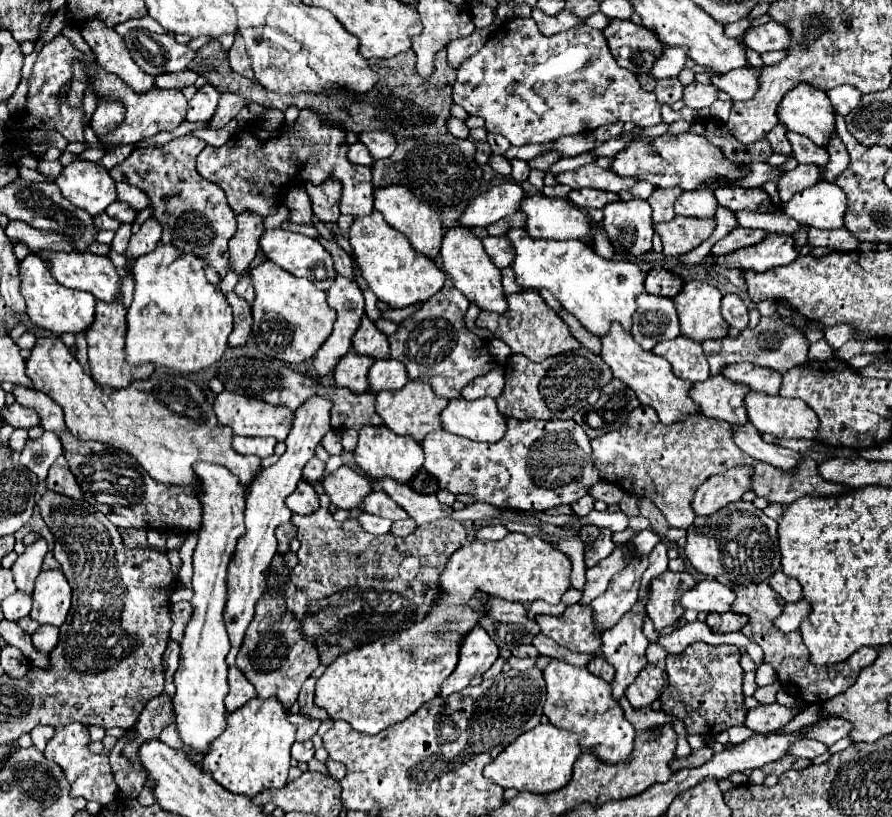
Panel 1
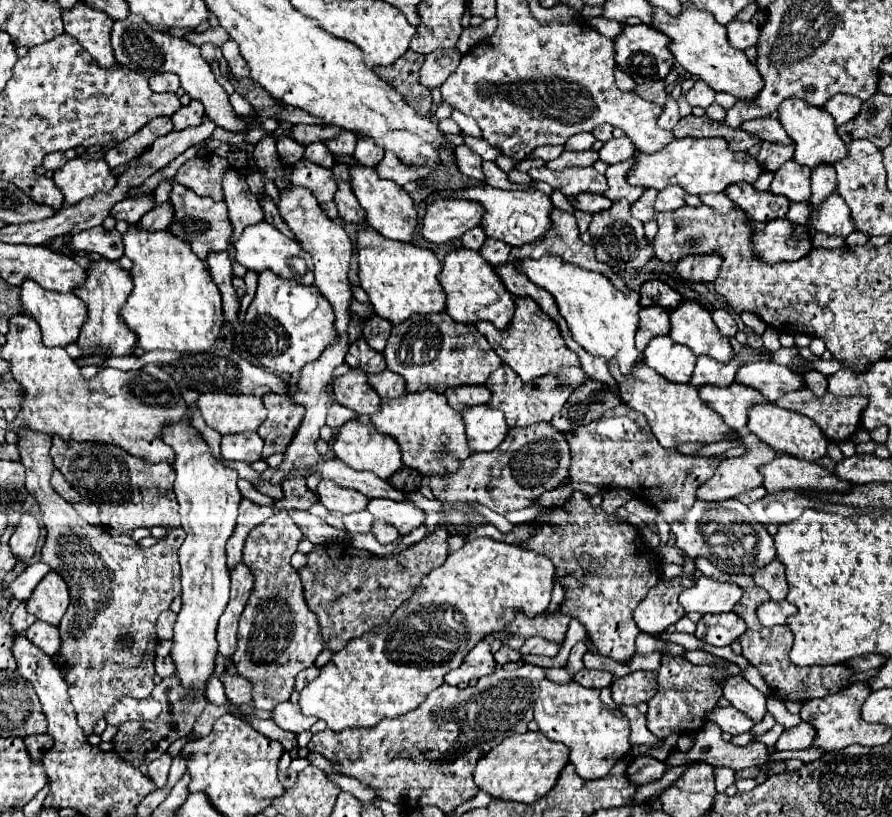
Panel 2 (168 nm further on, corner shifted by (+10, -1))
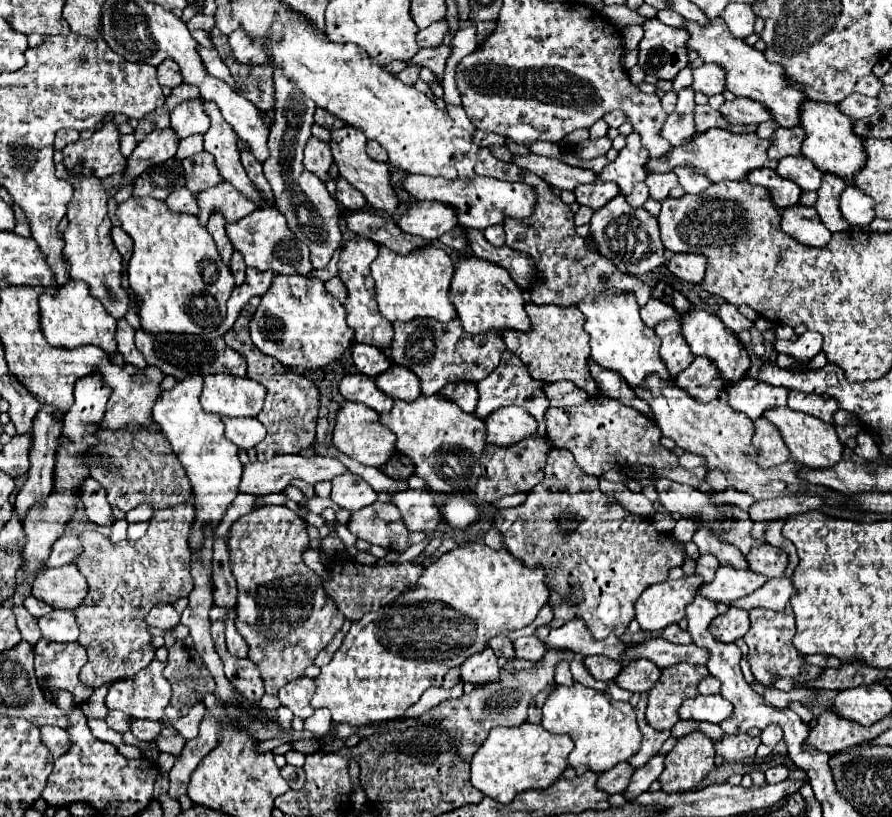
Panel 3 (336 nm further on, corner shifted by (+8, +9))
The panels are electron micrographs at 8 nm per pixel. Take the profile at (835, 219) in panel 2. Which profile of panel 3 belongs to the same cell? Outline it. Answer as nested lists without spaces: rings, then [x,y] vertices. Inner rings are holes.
[[[847,187],[841,193],[841,203],[839,203],[839,211],[843,215],[843,219],[849,225],[855,227],[865,227],[873,221],[875,211],[873,211],[873,201],[871,197],[867,197],[863,191],[855,189],[855,187]]]

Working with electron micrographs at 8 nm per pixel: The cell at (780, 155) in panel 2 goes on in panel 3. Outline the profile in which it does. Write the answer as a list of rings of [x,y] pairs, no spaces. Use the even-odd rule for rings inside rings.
[[[777,127],[771,139],[771,147],[767,149],[767,155],[771,159],[781,159],[787,155],[799,155],[801,153],[801,143],[803,143],[803,127]]]

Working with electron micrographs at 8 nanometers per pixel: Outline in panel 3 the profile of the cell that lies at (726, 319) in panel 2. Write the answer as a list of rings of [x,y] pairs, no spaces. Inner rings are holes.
[[[723,303],[721,307],[719,307],[719,317],[721,317],[721,321],[731,329],[731,331],[743,331],[743,329],[749,329],[753,323],[745,317],[745,315],[741,315],[739,311],[737,311],[737,307],[735,305],[731,305],[731,303]]]

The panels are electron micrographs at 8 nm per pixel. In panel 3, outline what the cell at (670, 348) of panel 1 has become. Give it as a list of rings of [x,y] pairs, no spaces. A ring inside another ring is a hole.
[[[677,317],[673,319],[667,319],[667,321],[661,321],[657,327],[655,327],[655,333],[657,337],[661,339],[661,349],[659,349],[659,355],[661,355],[661,361],[665,363],[665,367],[669,369],[671,377],[677,377],[683,369],[687,369],[695,355],[691,353],[687,341],[683,339],[681,335],[681,329],[679,329],[679,321]]]

